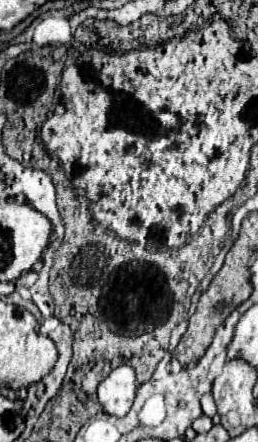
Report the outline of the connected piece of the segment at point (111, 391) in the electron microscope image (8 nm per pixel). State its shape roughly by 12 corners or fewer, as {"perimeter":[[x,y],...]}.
{"perimeter":[[115,368],[99,386],[107,414],[125,416],[137,392],[135,370]]}

